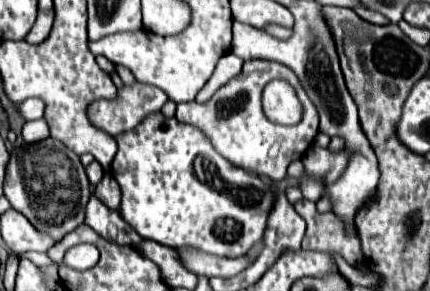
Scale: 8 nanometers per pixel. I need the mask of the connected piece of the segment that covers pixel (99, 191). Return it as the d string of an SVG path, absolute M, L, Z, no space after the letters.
M104 174L104 178L96 184L94 196L100 198L100 202L104 202L110 210L118 210L120 206L120 188L110 174Z

